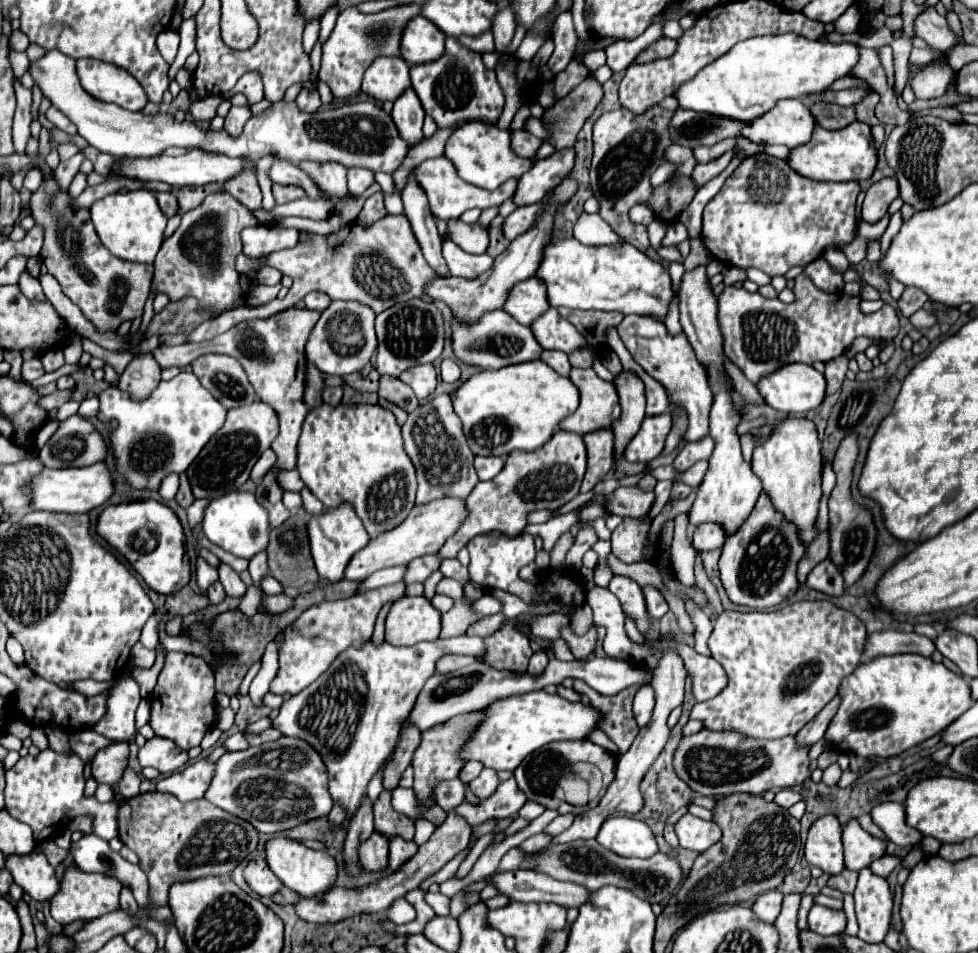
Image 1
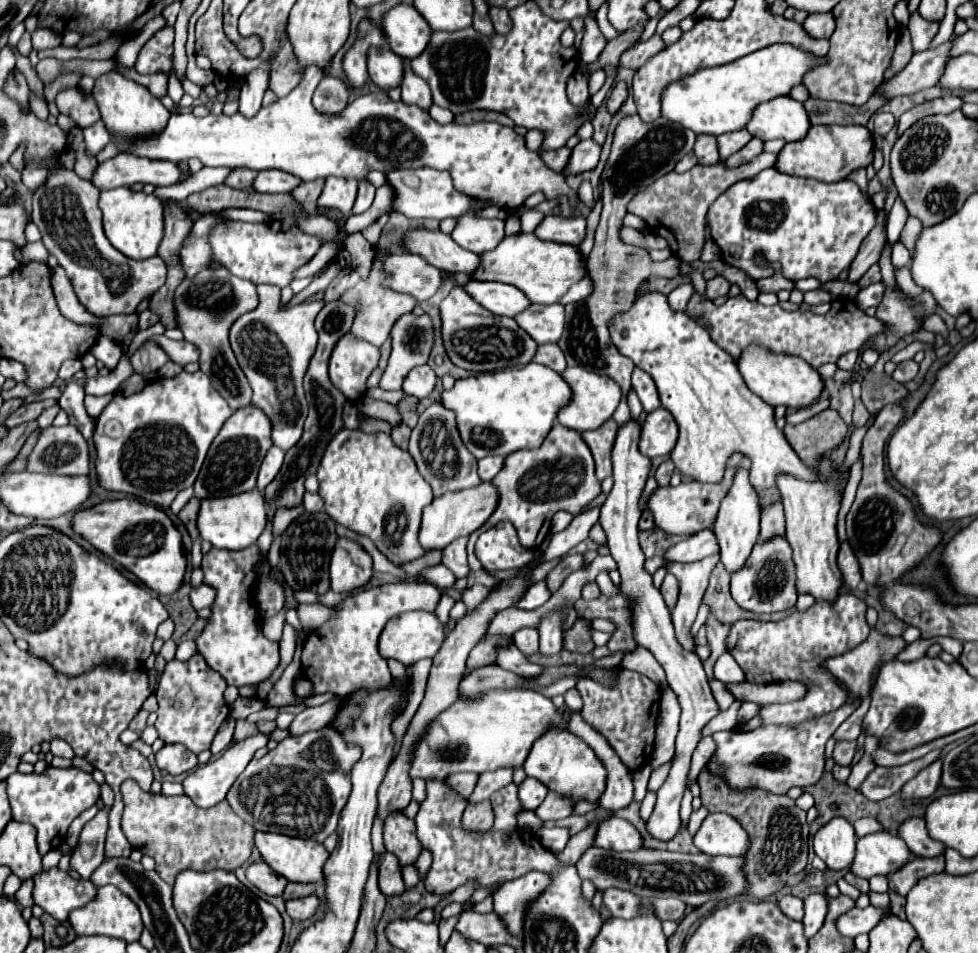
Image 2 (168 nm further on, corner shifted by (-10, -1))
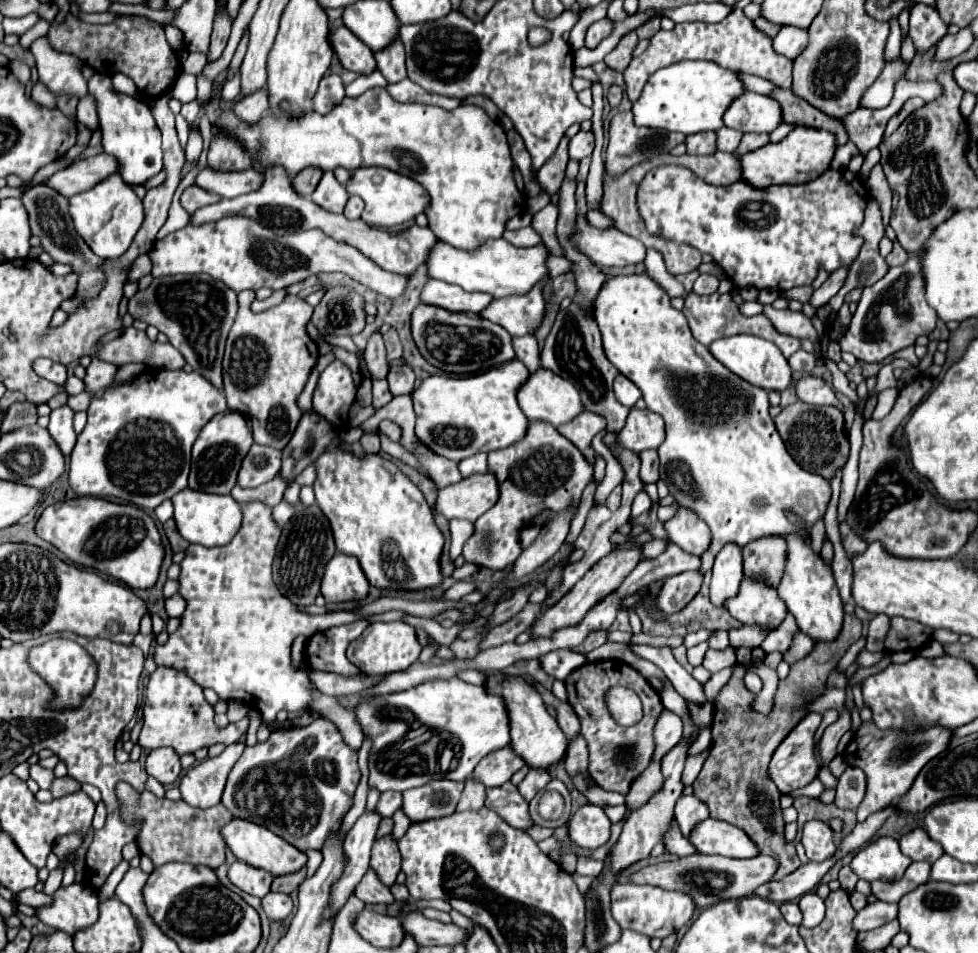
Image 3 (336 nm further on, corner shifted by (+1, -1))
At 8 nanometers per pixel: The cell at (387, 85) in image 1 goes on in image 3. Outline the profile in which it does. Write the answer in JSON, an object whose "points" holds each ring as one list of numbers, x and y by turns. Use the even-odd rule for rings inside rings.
{"points":[[338,28,330,32,330,44,336,50,342,66,356,74,372,74,376,70,374,52,364,46,348,28]]}

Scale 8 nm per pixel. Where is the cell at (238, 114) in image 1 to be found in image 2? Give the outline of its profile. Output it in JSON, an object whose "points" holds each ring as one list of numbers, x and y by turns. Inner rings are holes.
{"points":[[263,62,259,68,251,70,253,74,247,74,245,84,241,86,241,104,239,104,239,112,243,116,251,118,253,114,259,112,263,94,269,88,269,70,271,70,271,66,267,62]]}

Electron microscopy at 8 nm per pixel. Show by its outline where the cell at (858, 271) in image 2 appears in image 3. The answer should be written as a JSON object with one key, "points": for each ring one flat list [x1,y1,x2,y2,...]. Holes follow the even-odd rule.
{"points":[[840,268,840,270,836,270,836,272,832,272,832,274,828,276,828,280,812,294,810,304,812,304,814,308,824,306,824,304,826,304,842,286,844,286,846,276,848,276,848,270,850,270,850,268]]}

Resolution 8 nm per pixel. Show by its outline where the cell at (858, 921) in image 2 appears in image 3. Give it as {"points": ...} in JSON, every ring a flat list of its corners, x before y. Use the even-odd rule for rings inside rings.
{"points":[[876,900,856,912,856,916,852,920,852,928,854,930,874,930,894,918,896,918,896,904]]}

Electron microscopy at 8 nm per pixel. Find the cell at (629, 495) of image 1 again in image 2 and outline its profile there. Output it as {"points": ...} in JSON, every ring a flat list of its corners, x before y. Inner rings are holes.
{"points":[[743,464,725,469,723,482,717,486,715,484,699,484,699,482,681,482,675,488,671,488,671,486,659,488,651,496,649,506,647,506,655,516,655,524,661,530,665,530,667,534,687,534,687,536,691,536,699,530,711,528,715,522,715,514,719,512,719,504,725,498,725,492,733,482,735,472,740,468,743,468]]}

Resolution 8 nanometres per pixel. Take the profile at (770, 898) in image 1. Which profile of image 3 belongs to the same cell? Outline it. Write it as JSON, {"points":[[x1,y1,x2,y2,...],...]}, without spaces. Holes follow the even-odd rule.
{"points":[[792,900,792,902,780,904,780,912,782,912,782,916,784,916,786,922,800,926,800,922,802,922,802,912,800,912,800,908,798,908,798,902]]}

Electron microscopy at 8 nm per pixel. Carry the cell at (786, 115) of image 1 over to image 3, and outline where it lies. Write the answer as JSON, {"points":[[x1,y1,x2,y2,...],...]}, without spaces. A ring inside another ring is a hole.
{"points":[[746,92,726,110,724,124,744,134,770,134,778,124,782,124,782,108,772,96]]}

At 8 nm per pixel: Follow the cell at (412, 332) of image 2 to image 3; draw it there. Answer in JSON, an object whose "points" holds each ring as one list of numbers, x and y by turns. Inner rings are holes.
{"points":[[374,378,372,380,372,396,374,396,374,408,376,410,392,400,392,394,390,394,386,378]]}

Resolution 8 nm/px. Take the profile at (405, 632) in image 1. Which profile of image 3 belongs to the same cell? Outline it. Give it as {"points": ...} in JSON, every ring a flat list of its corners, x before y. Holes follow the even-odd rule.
{"points":[[372,622,368,630,364,630,364,634,360,634,360,638,348,646,350,662,358,664,362,672,372,676,404,670,418,660,420,652,422,652,422,646,418,642,416,628,406,622]]}

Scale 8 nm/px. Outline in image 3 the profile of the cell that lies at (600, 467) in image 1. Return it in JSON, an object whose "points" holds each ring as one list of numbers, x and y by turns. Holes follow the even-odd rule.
{"points":[[584,412,576,422,568,422,568,426,558,426,558,432,566,436,578,450,584,454,584,458,594,466,596,452,592,448,592,438,600,434,606,428,606,418,594,412]]}

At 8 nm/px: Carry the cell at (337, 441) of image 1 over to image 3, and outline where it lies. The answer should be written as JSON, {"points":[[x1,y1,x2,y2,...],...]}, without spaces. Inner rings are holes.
{"points":[[338,446,334,450,326,450,316,460,316,482,312,488,320,510,330,520,338,552,356,556,372,586,394,590,422,590,438,586,442,582,438,560,444,546,444,538,438,526,434,524,424,494,406,474,400,472,394,462,382,458,380,454,364,454,360,458]]}

